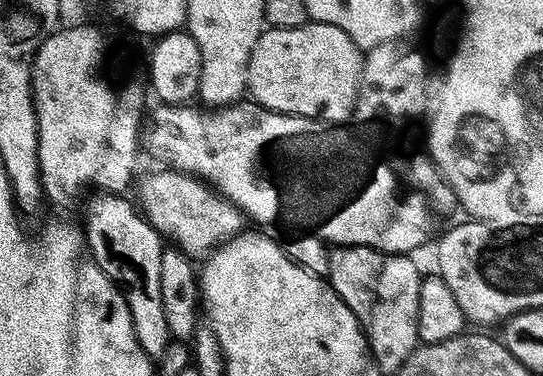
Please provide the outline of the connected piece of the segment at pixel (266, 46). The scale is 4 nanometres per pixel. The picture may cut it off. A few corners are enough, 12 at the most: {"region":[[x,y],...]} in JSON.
{"region":[[311,21],[263,30],[248,91],[281,115],[342,125],[363,52]]}

